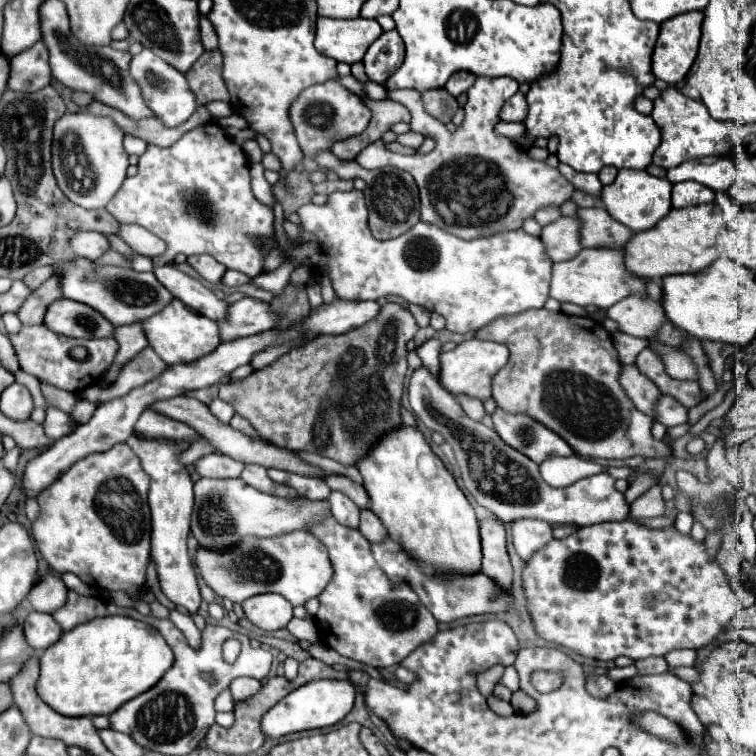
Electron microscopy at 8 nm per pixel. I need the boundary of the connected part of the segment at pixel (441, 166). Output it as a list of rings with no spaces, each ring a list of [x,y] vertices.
[[[477,78],[477,82],[469,88],[465,120],[455,132],[449,132],[439,120],[425,112],[417,90],[391,90],[389,98],[409,108],[411,130],[431,136],[435,140],[435,150],[425,156],[403,156],[389,152],[383,140],[377,140],[357,156],[357,162],[369,170],[383,166],[407,170],[419,186],[421,220],[431,222],[463,240],[519,230],[523,220],[531,218],[537,210],[547,206],[559,208],[573,196],[575,188],[559,174],[557,168],[529,158],[527,152],[517,150],[509,138],[495,134],[493,126],[499,122],[499,110],[517,90],[519,84],[513,78]]]

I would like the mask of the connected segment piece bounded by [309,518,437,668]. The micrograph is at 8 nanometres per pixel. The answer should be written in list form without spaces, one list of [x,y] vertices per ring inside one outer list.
[[[327,518],[323,526],[315,526],[315,530],[309,532],[327,546],[333,566],[331,584],[319,594],[321,606],[317,612],[319,638],[325,646],[365,666],[387,668],[401,664],[417,646],[437,634],[437,620],[433,614],[419,602],[407,584],[393,586],[375,566],[369,542],[359,530],[339,526],[335,518]]]

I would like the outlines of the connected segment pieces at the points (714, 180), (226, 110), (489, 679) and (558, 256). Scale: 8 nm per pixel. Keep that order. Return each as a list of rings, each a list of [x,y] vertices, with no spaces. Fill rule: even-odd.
[[[695,158],[695,162],[683,162],[683,166],[667,170],[665,176],[671,184],[683,180],[695,180],[711,190],[729,190],[733,184],[733,172],[723,170],[721,158]]]
[[[211,102],[207,104],[207,110],[215,116],[215,118],[223,118],[223,116],[231,116],[233,114],[233,108],[225,102]]]
[[[493,666],[485,672],[481,672],[479,676],[476,676],[477,690],[487,698],[493,693],[495,684],[499,682],[499,678],[503,676],[503,666]]]
[[[559,218],[557,222],[543,228],[541,242],[547,246],[547,256],[551,262],[563,262],[577,256],[583,248],[579,244],[579,218]]]

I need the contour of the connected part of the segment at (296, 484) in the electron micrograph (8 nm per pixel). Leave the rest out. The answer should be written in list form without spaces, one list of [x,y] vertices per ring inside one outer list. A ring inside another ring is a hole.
[[[269,468],[267,474],[269,474],[269,478],[271,478],[273,482],[287,484],[287,486],[295,488],[301,496],[311,498],[311,500],[327,500],[329,494],[331,494],[331,488],[329,488],[323,480],[305,478],[305,476],[297,476],[297,474],[287,474],[287,472],[275,470],[275,468]]]

